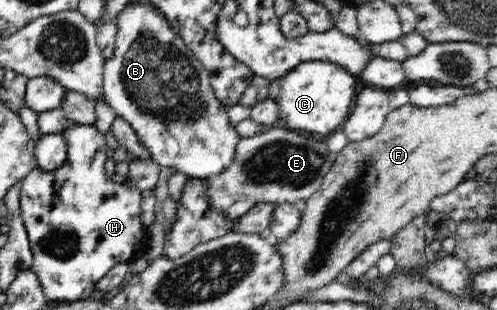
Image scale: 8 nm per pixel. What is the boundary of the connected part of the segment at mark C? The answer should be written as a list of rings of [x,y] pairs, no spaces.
[[[306,61],[296,65],[279,78],[280,90],[275,100],[281,121],[292,131],[298,129],[321,135],[333,134],[337,125],[347,119],[351,104],[355,101],[356,78],[340,65],[328,61]]]

